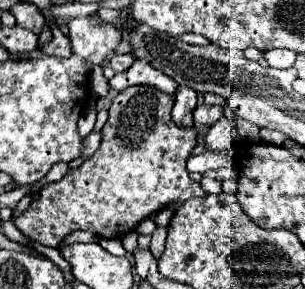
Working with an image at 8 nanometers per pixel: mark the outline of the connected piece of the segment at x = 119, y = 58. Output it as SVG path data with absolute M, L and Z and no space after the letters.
M114 54L114 56L110 58L110 68L112 68L114 72L122 72L122 70L126 70L128 64L132 64L132 62L134 62L134 54Z

